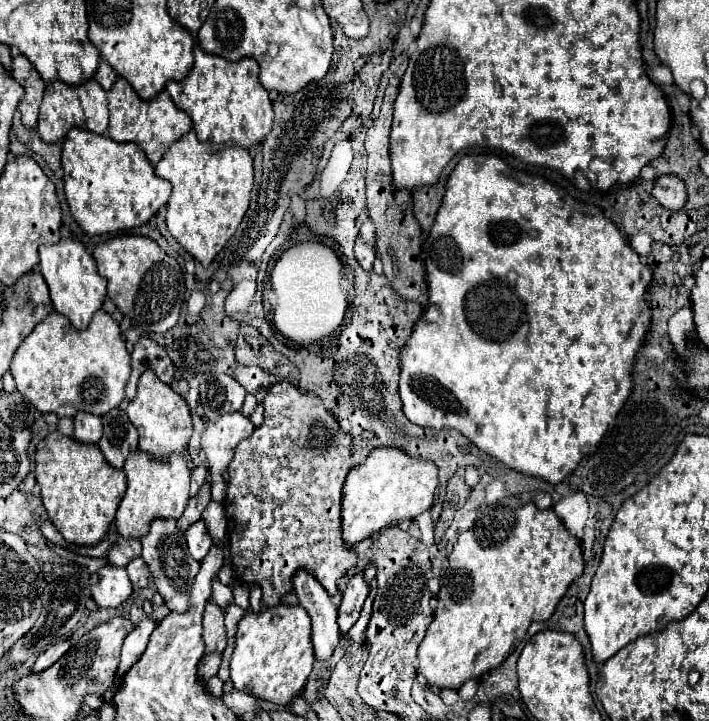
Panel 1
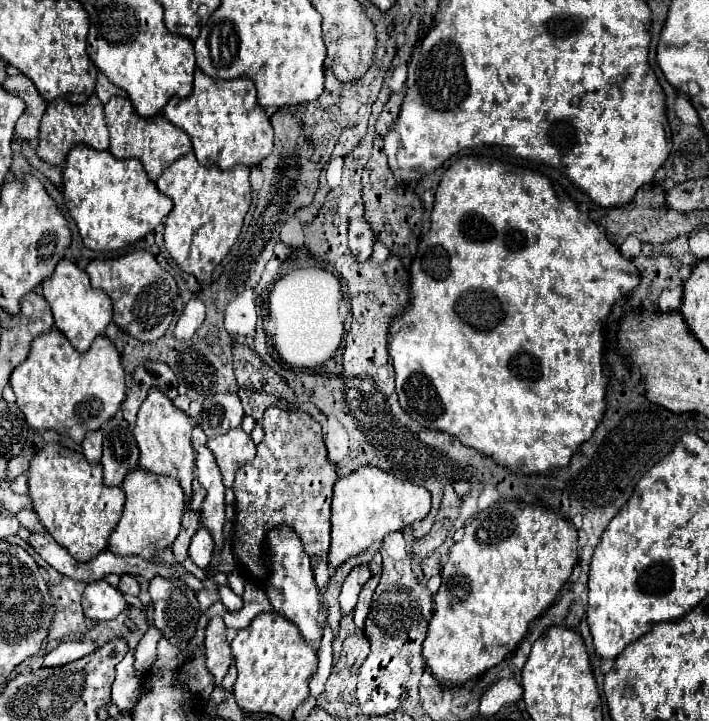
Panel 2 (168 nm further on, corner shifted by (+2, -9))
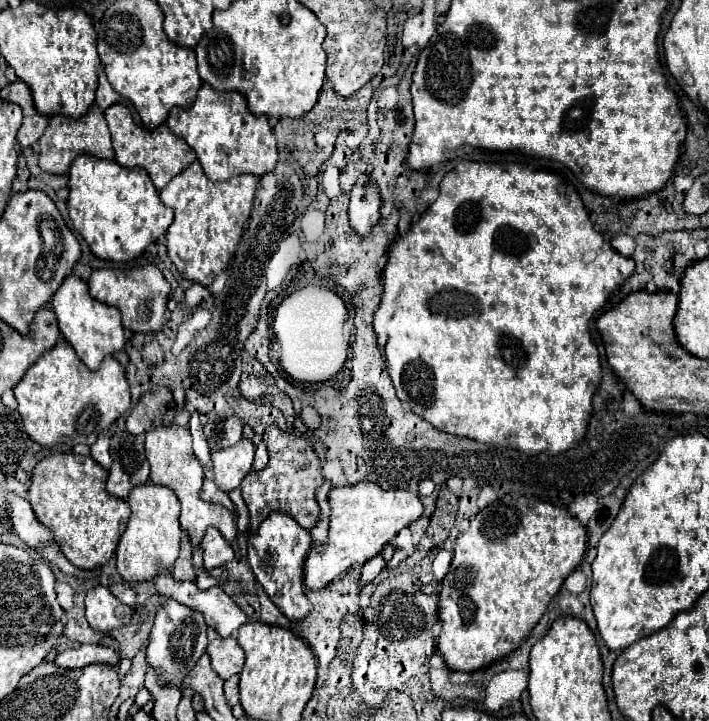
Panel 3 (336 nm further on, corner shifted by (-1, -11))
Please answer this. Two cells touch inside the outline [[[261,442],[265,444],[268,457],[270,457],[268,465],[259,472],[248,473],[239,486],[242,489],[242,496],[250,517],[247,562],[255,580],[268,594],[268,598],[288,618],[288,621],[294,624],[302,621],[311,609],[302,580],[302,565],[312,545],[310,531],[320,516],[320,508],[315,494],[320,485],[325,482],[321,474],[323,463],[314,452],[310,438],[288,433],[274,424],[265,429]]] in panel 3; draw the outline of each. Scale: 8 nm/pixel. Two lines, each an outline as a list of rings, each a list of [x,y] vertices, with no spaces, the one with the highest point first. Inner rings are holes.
[[[272,424],[264,431],[262,441],[268,457],[268,465],[259,472],[251,471],[239,486],[244,503],[249,511],[250,532],[255,532],[270,512],[281,511],[289,514],[302,528],[311,531],[320,516],[316,490],[325,482],[322,478],[323,463],[312,448],[312,440],[300,434],[288,433]]]
[[[270,512],[255,532],[249,532],[247,562],[259,586],[268,598],[280,609],[288,621],[302,621],[310,612],[311,605],[305,593],[302,580],[302,565],[312,545],[312,537],[307,528],[302,528],[286,512]]]

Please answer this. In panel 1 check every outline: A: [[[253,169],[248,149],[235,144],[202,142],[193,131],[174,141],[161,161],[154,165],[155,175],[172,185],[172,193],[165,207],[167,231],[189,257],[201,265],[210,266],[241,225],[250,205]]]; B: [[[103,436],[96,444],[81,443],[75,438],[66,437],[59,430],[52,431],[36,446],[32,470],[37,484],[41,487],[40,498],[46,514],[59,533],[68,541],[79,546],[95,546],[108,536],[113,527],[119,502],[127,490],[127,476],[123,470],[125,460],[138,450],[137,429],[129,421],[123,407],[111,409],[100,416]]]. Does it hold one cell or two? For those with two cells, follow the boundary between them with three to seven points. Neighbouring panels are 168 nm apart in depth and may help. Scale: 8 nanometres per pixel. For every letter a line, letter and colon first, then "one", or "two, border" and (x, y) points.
A: one
B: two, border (96, 443), (104, 458), (112, 466), (121, 470)

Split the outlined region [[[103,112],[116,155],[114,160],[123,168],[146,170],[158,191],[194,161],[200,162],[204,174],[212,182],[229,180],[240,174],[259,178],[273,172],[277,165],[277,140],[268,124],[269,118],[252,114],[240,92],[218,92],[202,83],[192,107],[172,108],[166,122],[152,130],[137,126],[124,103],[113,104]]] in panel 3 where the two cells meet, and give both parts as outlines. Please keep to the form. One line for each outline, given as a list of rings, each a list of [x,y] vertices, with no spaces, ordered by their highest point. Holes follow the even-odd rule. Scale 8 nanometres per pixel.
[[[202,83],[192,107],[172,108],[165,123],[194,150],[206,177],[221,182],[240,174],[259,178],[274,171],[278,160],[277,140],[268,119],[252,114],[240,92],[218,92]]]
[[[124,103],[113,104],[103,112],[116,155],[114,160],[123,168],[146,170],[156,190],[162,191],[170,183],[170,180],[197,161],[194,150],[184,140],[173,134],[171,127],[168,127],[166,123],[162,123],[152,130],[137,126],[129,107]]]

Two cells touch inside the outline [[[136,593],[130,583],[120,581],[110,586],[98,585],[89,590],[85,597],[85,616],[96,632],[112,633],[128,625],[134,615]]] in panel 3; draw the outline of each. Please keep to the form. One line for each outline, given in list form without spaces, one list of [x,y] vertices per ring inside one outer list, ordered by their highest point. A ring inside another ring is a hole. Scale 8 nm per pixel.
[[[120,581],[118,583],[112,583],[108,586],[110,593],[114,594],[114,597],[118,598],[123,604],[127,604],[130,607],[135,607],[136,593],[130,583]]]
[[[98,585],[85,597],[85,616],[96,632],[112,633],[128,625],[135,607],[123,604],[107,586]]]

